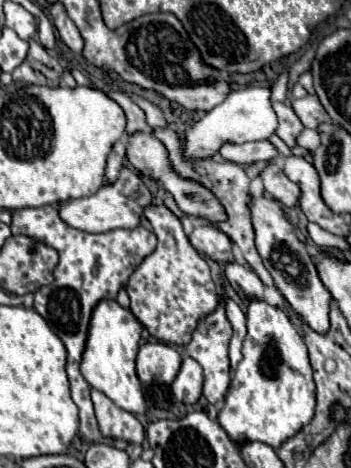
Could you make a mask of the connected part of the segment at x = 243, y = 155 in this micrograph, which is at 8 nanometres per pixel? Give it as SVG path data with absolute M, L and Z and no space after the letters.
M250 141L250 143L224 143L218 151L222 159L238 163L238 165L252 165L264 159L272 159L278 155L274 145L270 141Z

